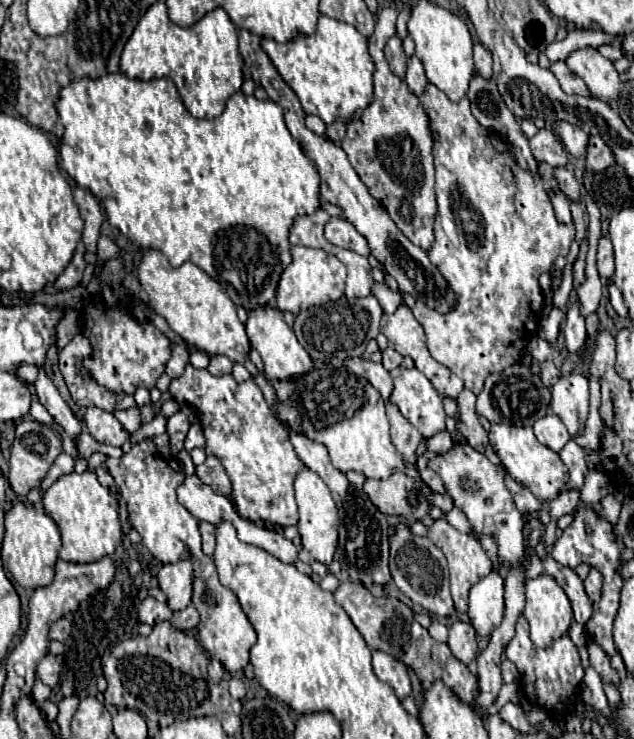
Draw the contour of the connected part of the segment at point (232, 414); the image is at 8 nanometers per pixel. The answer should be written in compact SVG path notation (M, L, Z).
M187 364L185 372L179 378L173 378L169 386L169 394L173 396L175 402L195 408L205 434L205 452L207 456L219 458L219 462L227 470L227 476L231 478L233 484L233 502L237 506L239 516L253 520L253 514L257 514L263 522L271 522L283 528L297 524L299 512L295 504L293 480L301 472L301 468L305 468L305 464L301 464L301 458L297 456L285 428L275 420L269 406L265 404L265 398L261 396L261 388L257 388L257 384L253 384L251 378L245 382L235 382L231 374L213 376L209 374L209 370L197 370L191 364Z

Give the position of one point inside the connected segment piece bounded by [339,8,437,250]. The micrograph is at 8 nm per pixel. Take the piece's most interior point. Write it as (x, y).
(390, 145)

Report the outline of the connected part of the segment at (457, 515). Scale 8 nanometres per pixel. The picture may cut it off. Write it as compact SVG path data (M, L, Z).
M451 510L451 512L445 512L445 520L447 520L447 522L449 522L453 528L457 528L459 532L473 536L473 528L469 526L469 522L465 520L465 516L463 516L459 510Z

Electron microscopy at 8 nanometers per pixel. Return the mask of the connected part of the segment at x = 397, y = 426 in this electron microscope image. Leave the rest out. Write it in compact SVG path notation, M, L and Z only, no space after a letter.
M387 404L387 416L391 422L391 440L395 448L403 454L405 464L415 464L417 462L417 446L421 444L423 436L413 428L399 412L397 406Z

